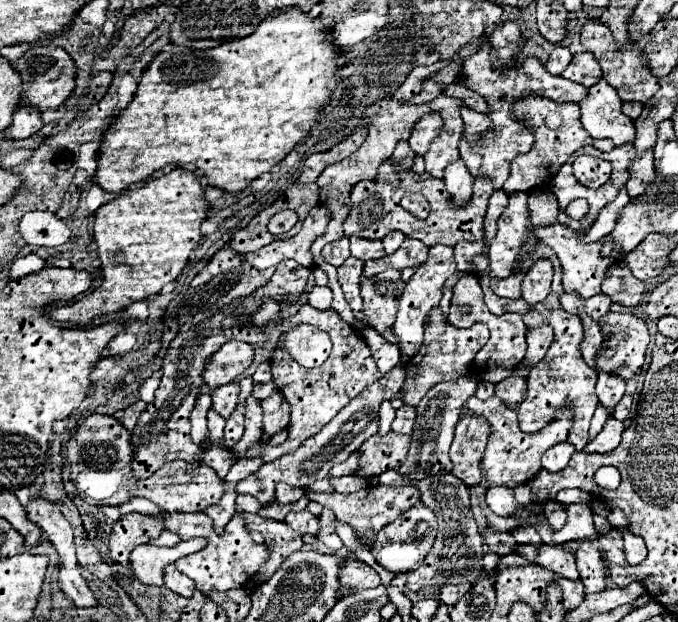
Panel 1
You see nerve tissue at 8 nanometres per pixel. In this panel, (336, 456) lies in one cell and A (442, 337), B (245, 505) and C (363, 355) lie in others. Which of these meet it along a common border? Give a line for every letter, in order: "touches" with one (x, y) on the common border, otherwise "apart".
A: touches (404, 378)
B: touches (252, 496)
C: touches (326, 423)

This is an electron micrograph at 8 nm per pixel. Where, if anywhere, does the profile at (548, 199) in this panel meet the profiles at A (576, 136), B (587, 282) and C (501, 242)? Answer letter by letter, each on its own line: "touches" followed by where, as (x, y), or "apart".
A: touches (535, 188)
B: touches (545, 224)
C: touches (528, 212)

